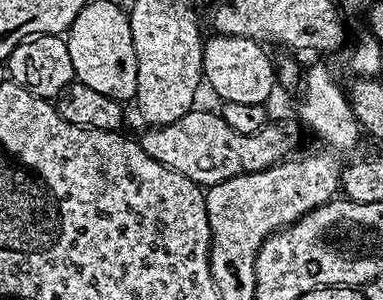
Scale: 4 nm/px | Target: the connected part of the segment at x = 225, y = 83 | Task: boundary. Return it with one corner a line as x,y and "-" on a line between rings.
211,35
202,46
202,74
205,83
222,102
266,104
276,89
276,64
270,61
263,45
246,36

